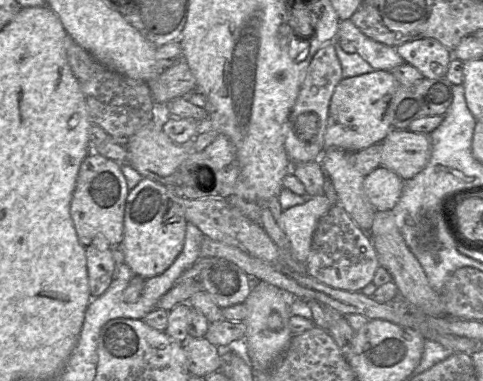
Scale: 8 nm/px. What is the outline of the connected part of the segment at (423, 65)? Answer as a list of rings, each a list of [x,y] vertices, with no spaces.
[[[418,37],[398,46],[396,52],[401,58],[419,70],[424,78],[439,79],[446,77],[453,53],[438,40]]]

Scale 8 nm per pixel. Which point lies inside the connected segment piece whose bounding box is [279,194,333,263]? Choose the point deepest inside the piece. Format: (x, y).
(299, 222)

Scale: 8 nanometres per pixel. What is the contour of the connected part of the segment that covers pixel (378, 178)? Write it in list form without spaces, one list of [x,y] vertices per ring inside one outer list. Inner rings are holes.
[[[380,166],[365,176],[365,194],[376,211],[391,211],[402,194],[404,180],[396,173]]]

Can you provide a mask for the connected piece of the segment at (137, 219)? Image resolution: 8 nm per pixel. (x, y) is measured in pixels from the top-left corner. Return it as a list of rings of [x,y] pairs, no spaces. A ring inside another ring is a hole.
[[[144,177],[129,191],[124,212],[124,237],[117,246],[122,247],[125,264],[134,275],[143,279],[160,275],[182,251],[187,220],[179,195],[173,189],[148,177]]]

